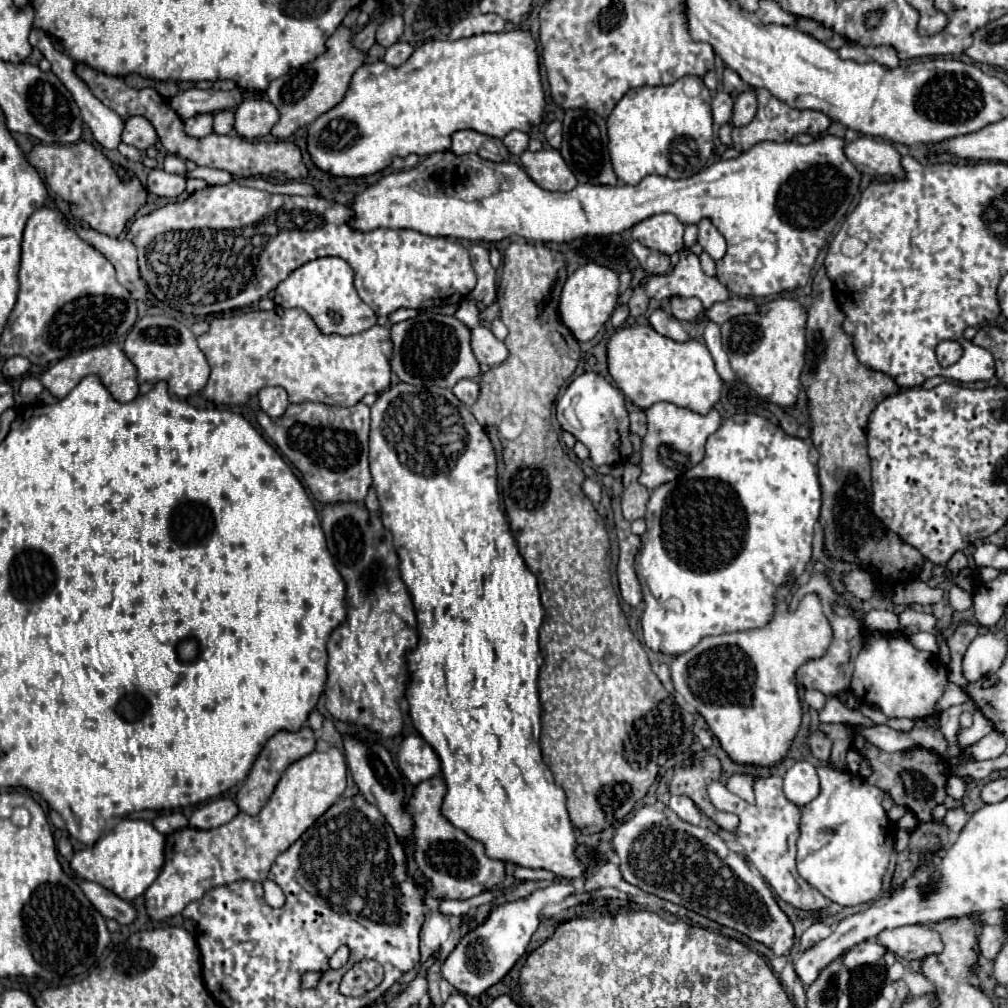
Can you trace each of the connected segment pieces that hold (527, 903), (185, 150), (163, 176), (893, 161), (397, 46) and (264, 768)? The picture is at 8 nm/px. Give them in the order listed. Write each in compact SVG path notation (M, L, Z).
M563 879L559 883L553 883L545 889L535 891L527 899L519 899L519 901L513 901L513 903L507 903L507 905L493 909L489 919L483 925L469 931L459 941L459 945L453 949L453 953L445 959L443 977L463 995L471 995L471 997L481 995L485 989L499 983L503 979L503 975L527 953L529 939L539 925L541 907L545 903L555 903L557 899L565 899L573 891L575 891L573 881Z
M79 63L75 67L75 71L89 85L93 95L97 95L97 99L101 99L107 107L111 107L119 117L123 117L123 119L133 117L133 115L147 117L155 125L155 129L159 133L159 139L161 139L161 145L171 155L195 161L197 165L229 171L235 177L265 175L265 177L273 177L275 181L281 181L281 183L307 177L307 167L305 167L305 163L301 159L301 151L291 141L249 143L249 141L245 141L239 135L217 135L217 133L211 133L207 137L195 139L195 137L191 137L191 135L187 135L183 131L181 117L171 109L169 101L165 97L161 97L155 89L133 89L133 87L127 87L123 77L113 77L113 75L105 75L101 71L93 71L91 67L85 67L83 63Z
M151 169L147 177L147 189L159 197L179 197L185 191L185 179L165 173L163 169Z
M863 135L845 143L845 157L863 175L871 175L875 179L883 175L901 177L901 155L887 141L877 141Z
M399 41L399 43L393 43L393 45L385 51L383 61L387 61L387 63L393 65L393 67L397 67L397 65L403 65L403 63L409 59L411 53L413 53L413 47L411 47L409 43Z
M301 727L299 731L291 733L291 731L279 731L275 733L263 747L259 759L255 761L251 773L247 775L247 779L243 781L239 793L237 793L237 805L241 811L249 813L249 815L257 815L261 811L261 807L269 801L279 777L283 775L283 771L295 763L297 759L301 759L303 755L309 755L311 751L315 751L315 735L311 731L311 727Z

